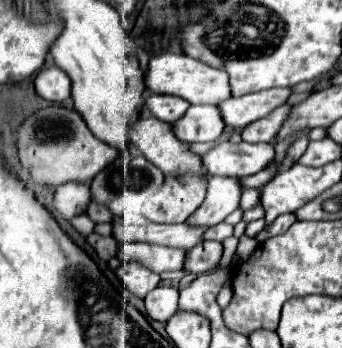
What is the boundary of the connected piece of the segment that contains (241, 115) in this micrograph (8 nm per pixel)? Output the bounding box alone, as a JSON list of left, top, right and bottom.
[218,88,292,128]

